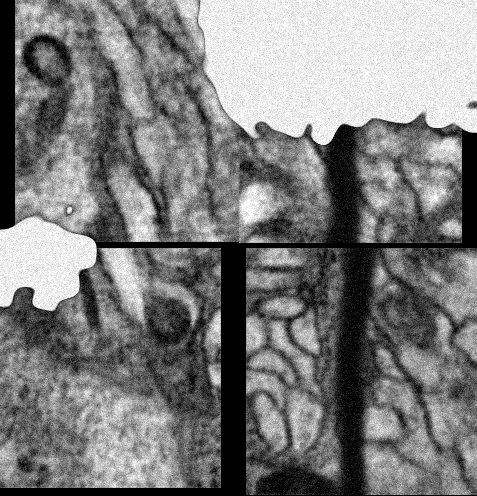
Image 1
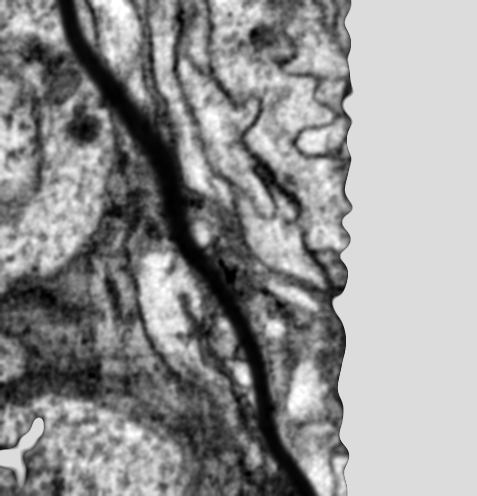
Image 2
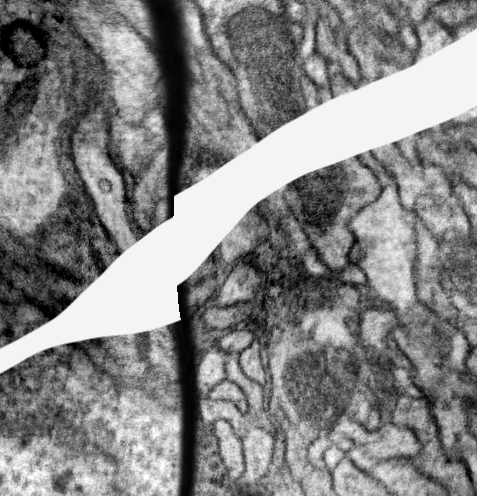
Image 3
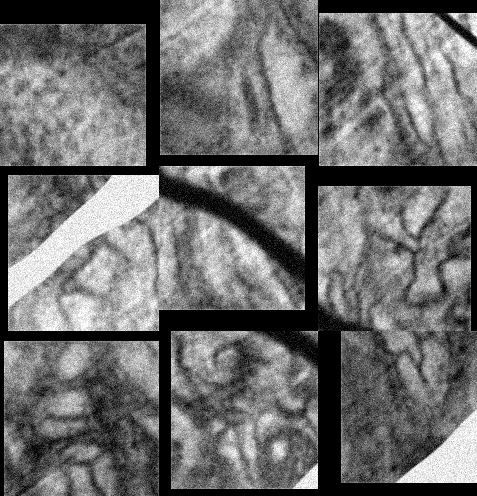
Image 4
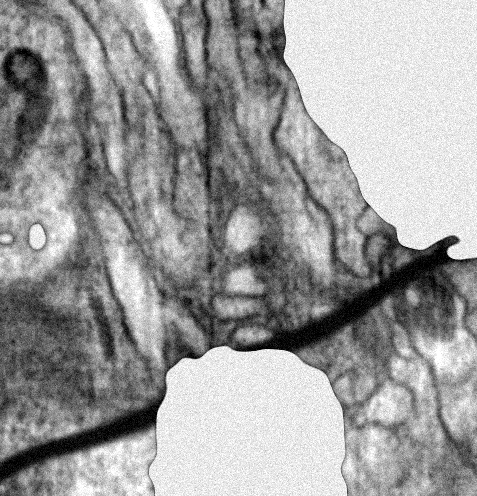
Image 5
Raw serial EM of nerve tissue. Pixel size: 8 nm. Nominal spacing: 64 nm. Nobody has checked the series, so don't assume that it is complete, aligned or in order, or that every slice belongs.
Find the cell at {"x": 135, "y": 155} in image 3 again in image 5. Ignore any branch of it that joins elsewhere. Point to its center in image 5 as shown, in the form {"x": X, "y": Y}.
{"x": 121, "y": 149}

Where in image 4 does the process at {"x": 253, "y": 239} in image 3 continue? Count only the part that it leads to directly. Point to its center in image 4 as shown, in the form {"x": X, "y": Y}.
{"x": 76, "y": 359}

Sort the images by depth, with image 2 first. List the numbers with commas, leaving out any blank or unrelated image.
2, 4, 5, 1, 3

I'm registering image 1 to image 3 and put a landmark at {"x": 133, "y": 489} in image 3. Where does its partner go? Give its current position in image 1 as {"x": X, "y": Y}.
{"x": 98, "y": 468}

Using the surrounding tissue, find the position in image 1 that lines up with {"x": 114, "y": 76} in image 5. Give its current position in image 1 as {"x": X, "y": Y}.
{"x": 141, "y": 60}

